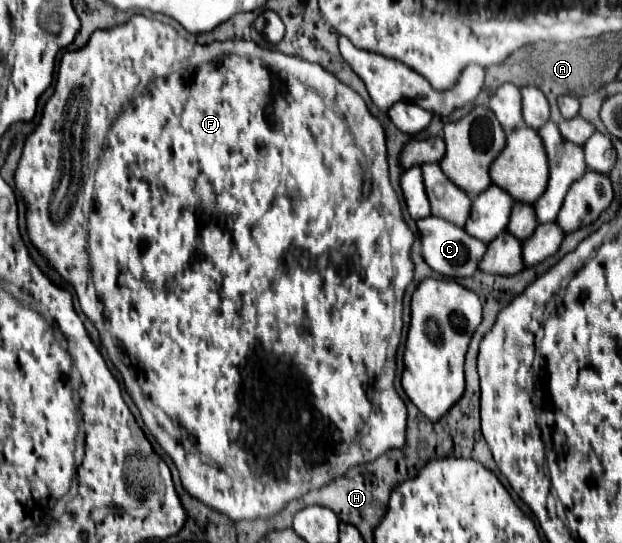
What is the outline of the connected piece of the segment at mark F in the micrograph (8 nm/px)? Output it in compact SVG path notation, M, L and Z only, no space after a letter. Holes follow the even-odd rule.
M132 16L126 24L94 32L86 48L66 52L62 56L56 92L44 106L38 128L24 144L16 170L16 186L28 204L28 234L32 244L56 268L56 272L74 286L84 314L98 328L101 345L112 364L120 370L124 386L136 402L147 430L152 432L162 450L174 460L182 486L190 492L190 496L198 498L210 508L216 508L218 512L224 512L232 520L270 518L290 500L300 498L312 488L318 490L332 478L342 476L350 466L372 462L386 450L404 446L406 406L396 394L394 380L396 353L402 334L402 294L412 282L414 268L410 262L414 234L402 220L398 196L388 180L384 128L376 118L370 116L364 100L354 90L348 92L345 84L344 88L332 88L332 100L328 100L328 104L348 108L348 112L336 120L336 116L324 108L320 88L316 88L316 84L308 84L306 88L302 82L298 82L290 68L286 68L288 56L280 52L262 48L262 58L258 56L256 60L248 60L248 56L222 56L218 60L208 60L208 46L190 44L176 34L172 26L146 16ZM188 66L194 66L194 90L192 72L184 72ZM142 92L144 96L136 98ZM364 186L368 196L372 194L370 200L376 200L384 208L384 220L378 206L366 204L368 196L364 194ZM366 248L370 248L374 256L362 256L366 254L362 252ZM88 284L92 284L96 294L88 290ZM374 385L377 391L380 389L376 408L368 396L368 390ZM254 458L260 458L260 474L246 474L246 470L254 472ZM208 460L212 460L212 468L220 468L224 476L208 476Z

